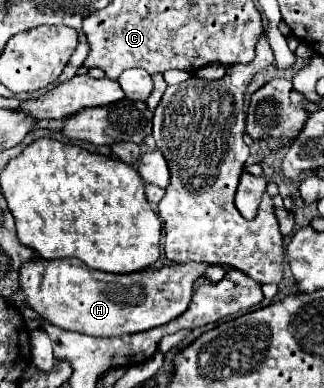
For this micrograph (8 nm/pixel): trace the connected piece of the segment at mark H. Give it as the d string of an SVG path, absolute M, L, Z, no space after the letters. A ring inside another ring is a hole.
M77 259L29 261L21 267L19 283L27 295L27 305L45 321L95 337L119 337L125 333L141 333L157 325L165 325L185 313L191 305L193 283L205 273L205 263L163 265L129 275L111 275L85 267Z

